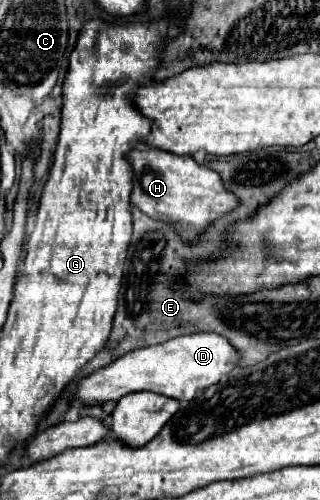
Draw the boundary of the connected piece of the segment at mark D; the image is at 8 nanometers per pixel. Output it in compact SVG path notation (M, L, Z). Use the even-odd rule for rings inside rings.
M197 332L179 336L175 340L167 340L157 346L139 348L121 356L113 364L83 378L73 396L81 400L85 406L103 404L105 400L119 400L129 392L141 392L141 390L165 394L175 400L191 400L199 390L217 384L237 366L239 366L239 352L235 352L235 348L229 344L227 338L213 332Z

